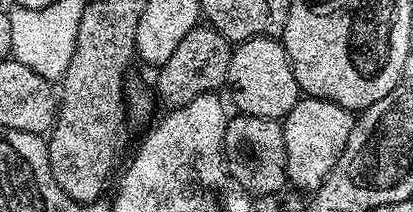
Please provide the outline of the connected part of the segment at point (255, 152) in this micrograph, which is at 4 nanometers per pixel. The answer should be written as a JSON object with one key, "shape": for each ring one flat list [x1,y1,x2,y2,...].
{"shape":[[235,113,227,121,222,152,231,178,251,196,278,194,287,185,286,149,282,122,277,118,261,118]]}

